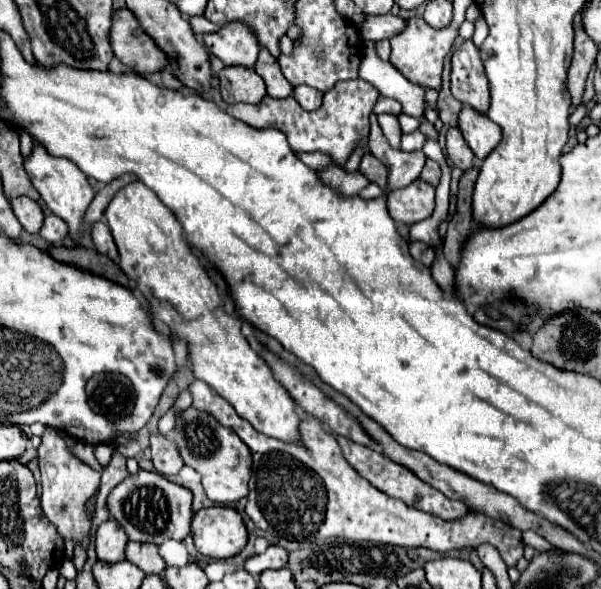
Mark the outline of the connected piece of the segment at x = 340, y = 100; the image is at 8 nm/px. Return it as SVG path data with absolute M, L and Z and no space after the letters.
M352 79L352 81L340 81L328 93L324 93L324 101L316 111L304 111L292 95L286 99L272 99L266 95L258 105L244 105L244 103L228 105L226 113L252 127L276 127L284 131L290 147L296 153L324 151L338 165L344 165L350 153L354 151L358 139L370 133L370 113L378 97L380 93L376 91L374 85L362 79Z

